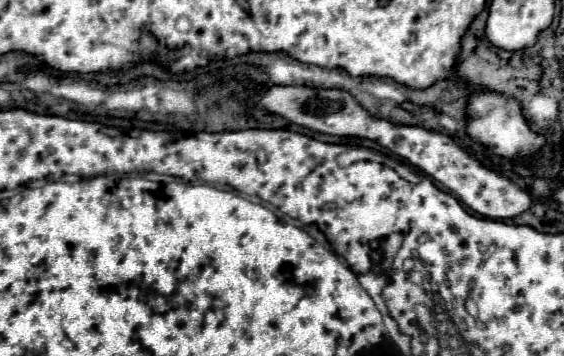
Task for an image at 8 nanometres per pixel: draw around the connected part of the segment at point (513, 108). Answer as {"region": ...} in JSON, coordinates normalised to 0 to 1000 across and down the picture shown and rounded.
{"region":[[[839,253],[839,270],[832,275],[828,303],[832,303],[832,326],[835,326],[835,348],[828,354],[828,371],[853,404],[874,416],[874,427],[885,438],[920,444],[920,438],[956,421],[966,404],[966,382],[956,382],[938,365],[931,331],[924,326],[920,292],[906,275],[892,275],[888,264],[874,264],[874,258]]]}

